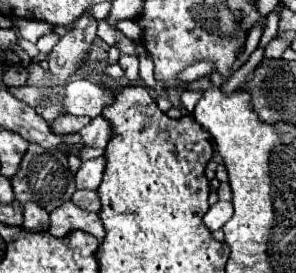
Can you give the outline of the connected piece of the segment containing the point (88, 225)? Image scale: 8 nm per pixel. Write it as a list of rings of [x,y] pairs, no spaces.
[[[65,201],[61,207],[51,211],[51,227],[49,227],[51,235],[65,237],[67,233],[77,229],[95,235],[99,241],[103,241],[105,237],[105,227],[99,215],[77,207],[73,201]]]

